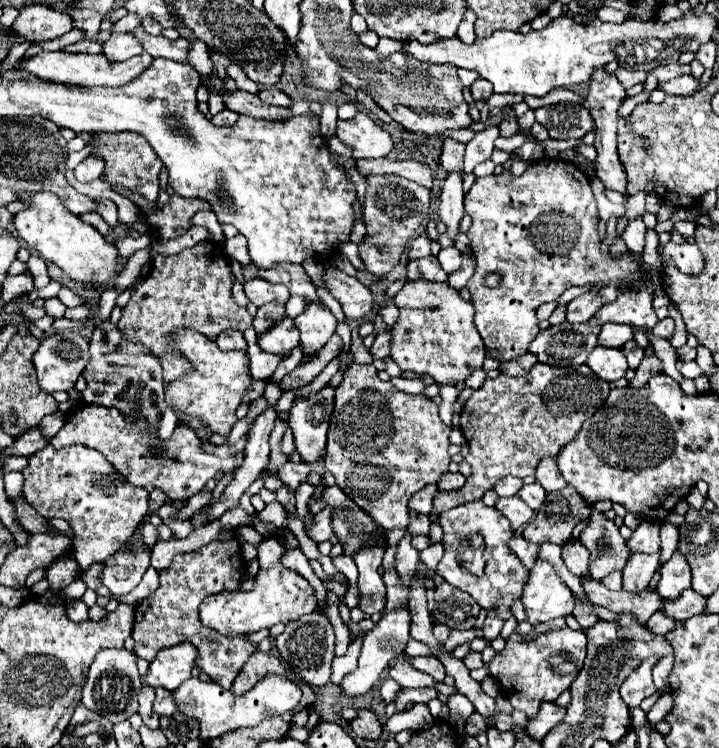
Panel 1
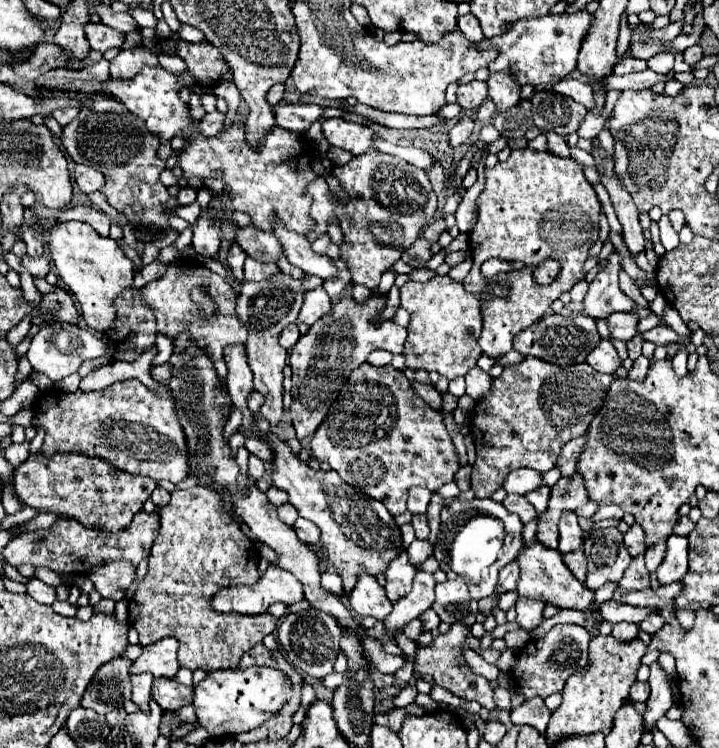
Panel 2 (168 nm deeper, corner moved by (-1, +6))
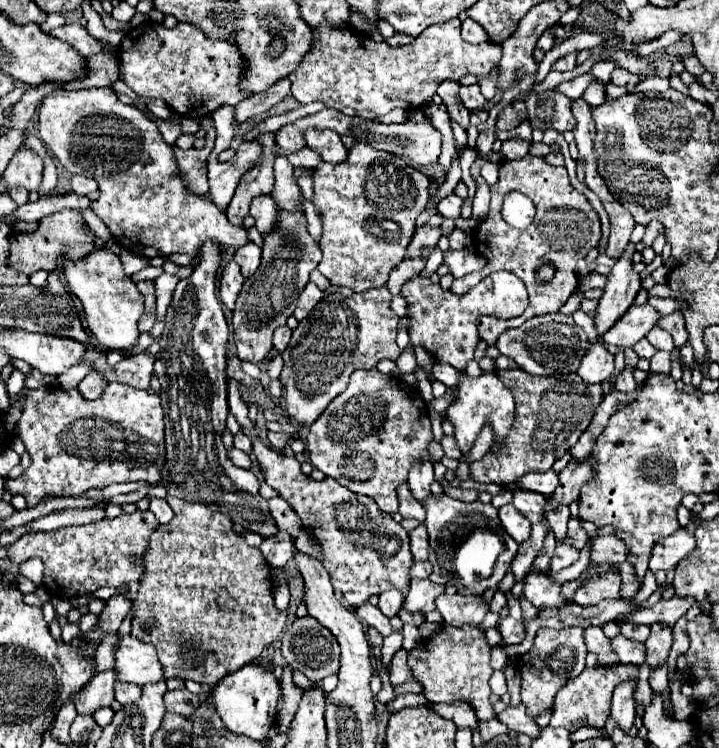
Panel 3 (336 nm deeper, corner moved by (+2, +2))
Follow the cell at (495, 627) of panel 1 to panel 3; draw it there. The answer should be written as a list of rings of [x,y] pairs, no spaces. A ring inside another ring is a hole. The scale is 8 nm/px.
[[[546,522],[532,524],[532,536],[524,544],[520,544],[518,554],[512,562],[512,572],[514,572],[516,580],[522,580],[528,574],[528,570],[532,568],[532,562],[534,562],[536,554],[542,550],[542,544],[544,544],[544,538],[548,532],[550,532],[550,528]]]

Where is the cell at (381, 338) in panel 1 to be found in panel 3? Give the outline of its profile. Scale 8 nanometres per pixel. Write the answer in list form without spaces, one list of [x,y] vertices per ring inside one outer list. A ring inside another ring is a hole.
[[[386,286],[372,288],[360,294],[352,294],[344,298],[340,292],[326,292],[326,296],[316,304],[308,318],[300,320],[292,330],[292,340],[288,348],[282,352],[284,370],[280,374],[282,380],[282,400],[280,408],[284,414],[294,418],[302,426],[312,426],[312,422],[326,410],[326,406],[348,386],[348,378],[354,370],[372,370],[380,360],[396,360],[400,356],[400,348],[396,344],[396,332],[400,318],[390,308],[392,294]]]

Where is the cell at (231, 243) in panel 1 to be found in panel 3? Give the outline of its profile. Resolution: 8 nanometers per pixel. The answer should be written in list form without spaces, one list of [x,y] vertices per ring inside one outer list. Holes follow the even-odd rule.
[[[234,260],[228,262],[226,268],[222,270],[222,280],[220,280],[220,300],[228,310],[234,310],[242,284],[244,284],[244,276],[240,274],[240,268],[236,266]]]

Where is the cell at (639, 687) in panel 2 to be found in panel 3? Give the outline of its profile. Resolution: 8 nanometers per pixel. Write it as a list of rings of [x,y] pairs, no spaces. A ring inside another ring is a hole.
[[[646,662],[640,664],[638,688],[636,688],[634,698],[636,698],[636,702],[642,704],[642,706],[650,706],[650,702],[652,702],[652,698],[654,698],[654,692],[652,692],[652,688],[650,688],[650,684],[648,684],[648,674],[650,674],[650,666],[648,666]]]

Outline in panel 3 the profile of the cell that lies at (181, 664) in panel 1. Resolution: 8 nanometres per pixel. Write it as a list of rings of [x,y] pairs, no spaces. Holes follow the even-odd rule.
[[[132,636],[120,638],[114,654],[114,670],[120,682],[132,682],[138,686],[160,682],[164,678],[156,650],[148,644],[140,644]]]

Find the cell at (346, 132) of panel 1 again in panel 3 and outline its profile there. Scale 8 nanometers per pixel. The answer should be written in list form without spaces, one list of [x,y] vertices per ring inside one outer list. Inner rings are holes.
[[[306,130],[304,140],[306,140],[306,148],[320,154],[324,162],[338,164],[338,162],[344,162],[346,158],[346,148],[340,136],[332,130]]]

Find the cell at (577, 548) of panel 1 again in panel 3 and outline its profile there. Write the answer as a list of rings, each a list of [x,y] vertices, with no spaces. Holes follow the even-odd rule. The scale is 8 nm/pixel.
[[[558,506],[558,508],[554,508],[554,510],[546,508],[546,510],[544,510],[544,520],[550,524],[550,528],[552,528],[552,532],[556,534],[556,540],[558,540],[558,542],[560,542],[562,538],[566,538],[566,524],[568,524],[568,520],[570,520],[570,510],[568,510],[568,506]]]

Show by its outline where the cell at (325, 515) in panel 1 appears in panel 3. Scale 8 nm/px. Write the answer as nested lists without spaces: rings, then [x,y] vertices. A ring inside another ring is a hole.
[[[276,532],[268,538],[264,538],[264,542],[258,546],[258,550],[262,552],[262,556],[266,558],[266,562],[272,568],[282,568],[288,560],[292,560],[294,542],[292,542],[292,538],[288,538],[288,534]]]

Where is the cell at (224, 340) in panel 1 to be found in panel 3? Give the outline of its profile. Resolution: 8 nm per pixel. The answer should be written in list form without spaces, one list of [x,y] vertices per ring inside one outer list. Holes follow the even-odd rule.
[[[230,380],[228,386],[228,406],[236,416],[244,432],[254,442],[254,454],[262,468],[264,480],[278,490],[278,494],[296,510],[304,528],[314,536],[324,554],[322,566],[330,574],[334,590],[342,592],[344,600],[354,608],[364,604],[370,596],[378,596],[384,590],[398,588],[404,596],[410,586],[410,568],[414,564],[410,552],[408,532],[392,520],[392,516],[378,510],[376,502],[362,494],[352,494],[348,488],[340,486],[334,478],[324,478],[322,482],[304,476],[300,462],[294,456],[282,456],[280,452],[268,448],[248,418],[248,406],[240,398],[236,380]]]

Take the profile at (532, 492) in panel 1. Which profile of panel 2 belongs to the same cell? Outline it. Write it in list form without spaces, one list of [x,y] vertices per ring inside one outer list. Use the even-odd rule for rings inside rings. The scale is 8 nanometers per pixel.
[[[541,486],[541,488],[537,488],[537,490],[533,490],[533,492],[527,492],[527,494],[525,494],[525,498],[535,506],[537,514],[543,514],[543,512],[547,510],[549,492],[551,492],[551,488],[549,488],[549,486]]]

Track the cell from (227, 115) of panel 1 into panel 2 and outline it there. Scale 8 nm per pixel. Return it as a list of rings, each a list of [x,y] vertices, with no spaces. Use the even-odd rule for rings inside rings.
[[[215,110],[215,112],[211,112],[211,114],[205,114],[203,120],[201,120],[203,134],[215,136],[217,132],[221,132],[221,130],[225,128],[225,116],[227,116],[227,114],[221,114],[219,110]]]

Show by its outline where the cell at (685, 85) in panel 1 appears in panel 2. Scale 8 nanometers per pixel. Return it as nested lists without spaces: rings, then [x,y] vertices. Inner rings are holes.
[[[645,70],[645,72],[635,72],[629,76],[611,76],[607,78],[607,86],[611,86],[611,90],[649,90],[651,86],[655,86],[657,82],[669,82],[673,80],[667,74],[657,74],[653,70]]]

